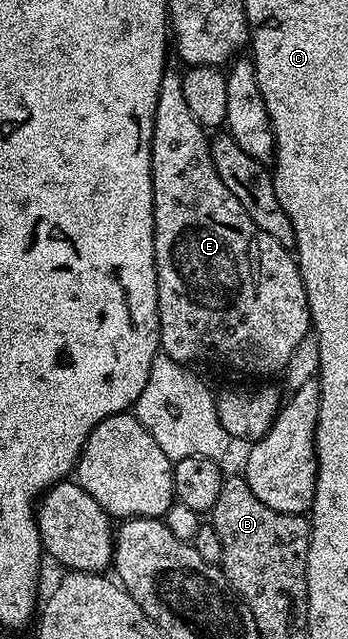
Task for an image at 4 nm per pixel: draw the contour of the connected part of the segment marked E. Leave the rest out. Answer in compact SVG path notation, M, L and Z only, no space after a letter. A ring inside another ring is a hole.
M171 71L164 72L159 94L157 95L157 107L153 119L153 139L151 140L151 182L153 183L153 219L155 220L155 270L157 271L157 303L159 304L159 343L162 352L168 353L173 360L179 361L184 367L190 366L190 361L199 361L203 356L207 356L212 357L215 361L220 361L223 365L236 365L237 368L244 369L247 373L278 374L285 367L285 363L289 363L289 355L293 355L297 343L301 343L301 339L305 339L305 335L312 332L311 312L307 306L305 287L299 274L299 263L295 260L292 250L288 246L277 243L277 239L273 239L273 235L265 235L265 231L261 231L261 227L257 227L257 223L253 223L253 219L249 219L249 211L245 211L245 207L241 207L241 203L237 203L237 199L229 192L229 187L225 187L225 183L221 183L221 175L217 175L217 167L213 167L211 142L208 134L203 126L197 123L197 119L193 119L193 111L189 111L189 103L185 103L183 78L178 72L176 74L171 73Z

